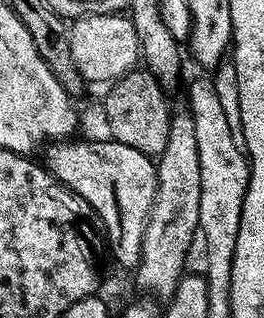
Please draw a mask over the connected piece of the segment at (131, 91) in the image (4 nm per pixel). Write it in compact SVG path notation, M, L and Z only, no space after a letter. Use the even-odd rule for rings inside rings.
M135 67L107 89L110 89L106 93L106 125L110 128L109 136L128 147L136 147L136 151L141 153L162 153L164 143L168 143L172 112L171 106L166 106L166 91L162 82L145 68Z

